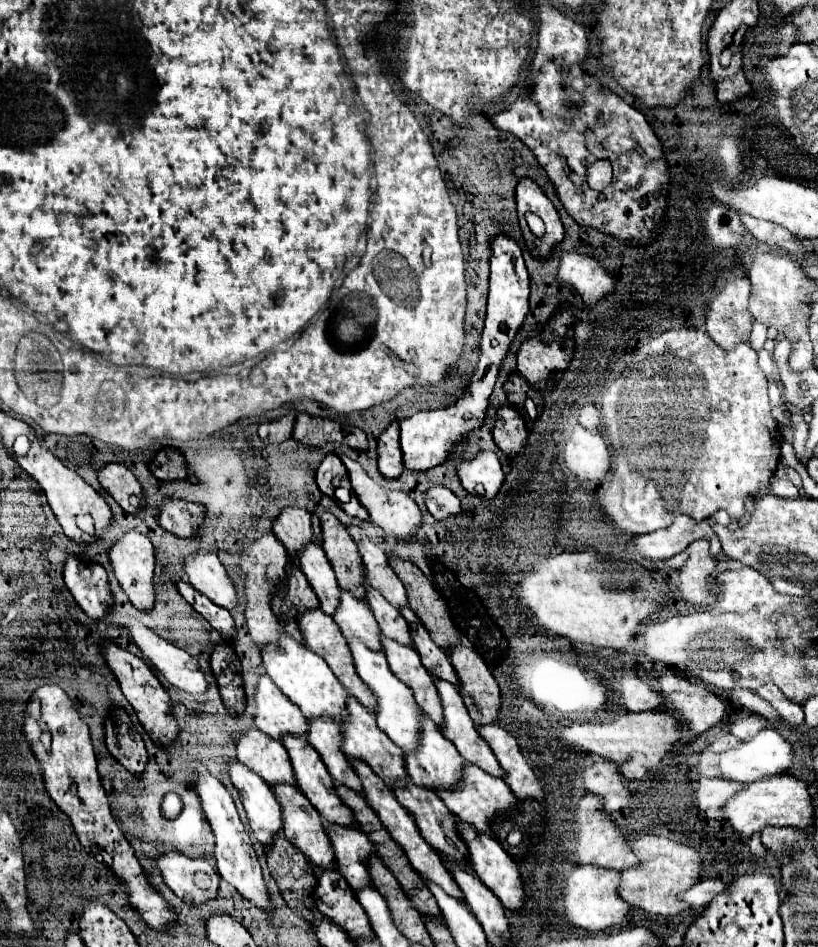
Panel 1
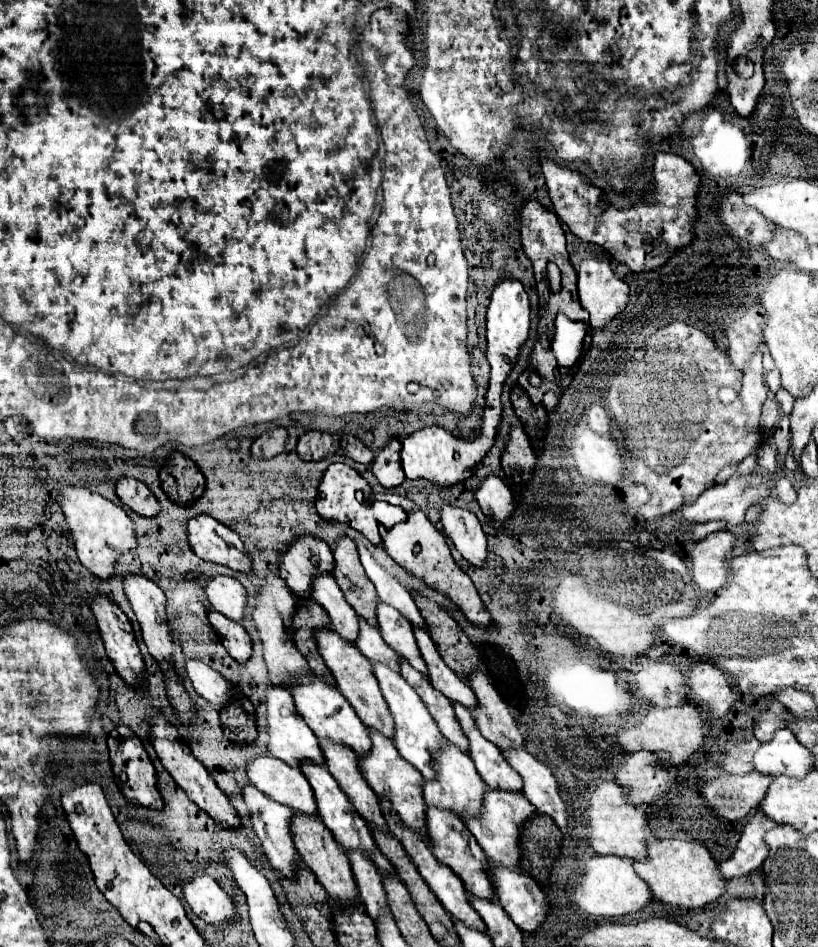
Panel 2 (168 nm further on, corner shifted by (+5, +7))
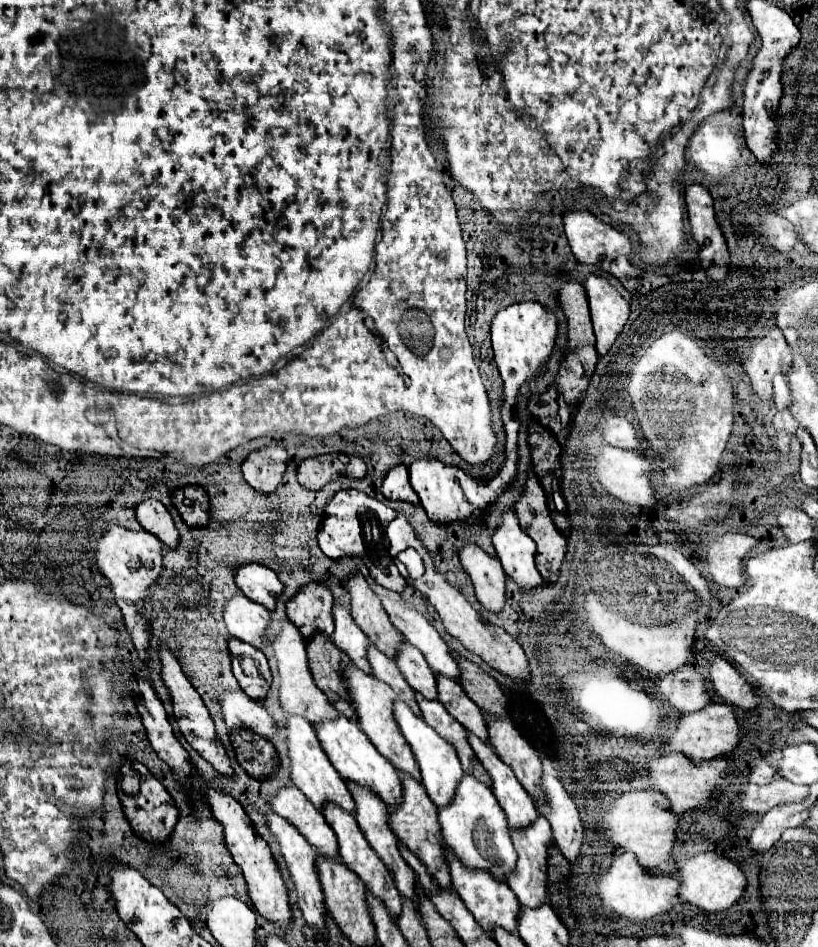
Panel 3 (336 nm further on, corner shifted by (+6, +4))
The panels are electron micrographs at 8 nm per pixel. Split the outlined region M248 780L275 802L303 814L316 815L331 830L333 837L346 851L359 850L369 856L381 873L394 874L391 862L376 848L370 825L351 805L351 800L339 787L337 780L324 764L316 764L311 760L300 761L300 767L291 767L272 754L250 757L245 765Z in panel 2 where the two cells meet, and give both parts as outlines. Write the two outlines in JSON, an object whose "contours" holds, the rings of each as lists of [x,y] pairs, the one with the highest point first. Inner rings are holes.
{"contours":[[[[268,753],[250,757],[245,771],[252,786],[275,802],[303,814],[317,814],[313,789],[300,767],[291,767]]],[[[307,759],[300,761],[300,769],[313,789],[317,808],[316,816],[331,830],[337,843],[346,851],[359,850],[367,854],[381,873],[394,874],[395,869],[392,868],[391,862],[389,862],[387,858],[384,858],[381,852],[379,852],[379,849],[376,848],[370,825],[368,825],[368,822],[366,822],[360,813],[351,805],[351,800],[343,790],[341,790],[339,783],[333,778],[327,766],[324,764],[316,764],[315,762],[312,763],[311,760]]]]}

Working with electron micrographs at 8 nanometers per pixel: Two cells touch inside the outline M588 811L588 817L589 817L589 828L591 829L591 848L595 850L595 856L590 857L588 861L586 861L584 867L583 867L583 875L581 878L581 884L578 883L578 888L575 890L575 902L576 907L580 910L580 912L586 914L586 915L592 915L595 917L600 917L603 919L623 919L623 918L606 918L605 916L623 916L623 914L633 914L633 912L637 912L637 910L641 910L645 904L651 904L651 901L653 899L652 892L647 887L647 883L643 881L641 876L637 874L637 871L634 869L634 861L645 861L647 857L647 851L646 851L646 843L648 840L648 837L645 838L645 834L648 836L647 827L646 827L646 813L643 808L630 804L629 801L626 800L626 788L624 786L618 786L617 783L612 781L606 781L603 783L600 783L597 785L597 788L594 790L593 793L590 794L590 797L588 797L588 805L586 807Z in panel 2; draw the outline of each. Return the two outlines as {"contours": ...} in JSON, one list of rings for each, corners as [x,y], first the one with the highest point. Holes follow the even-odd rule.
{"contours":[[[[606,781],[588,797],[586,807],[591,829],[591,848],[597,856],[619,856],[632,861],[645,861],[647,857],[646,843],[648,836],[646,827],[646,813],[643,808],[630,804],[626,800],[626,788],[617,783]]],[[[595,855],[586,861],[583,870],[581,884],[577,884],[574,898],[580,912],[603,919],[623,919],[605,916],[633,914],[641,910],[645,904],[648,904],[647,906],[651,904],[652,892],[634,869],[634,861],[614,855],[605,857]]]]}

